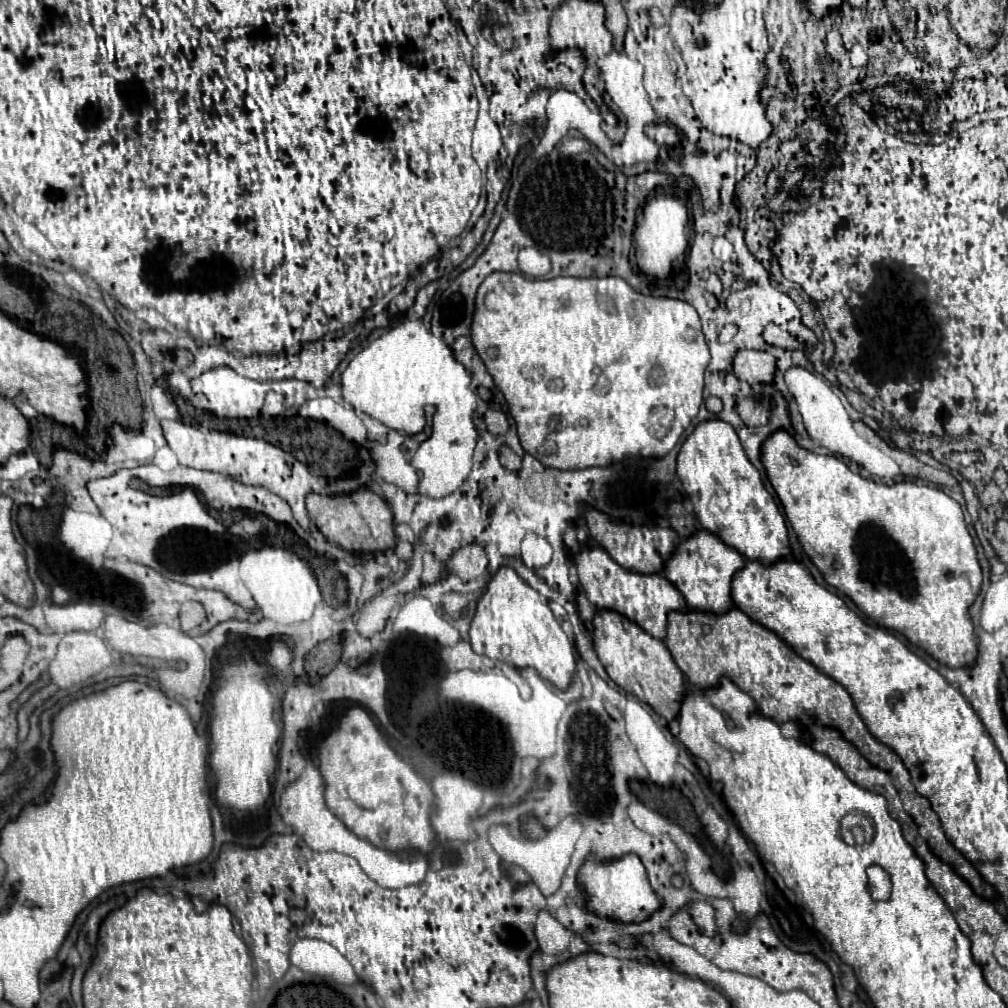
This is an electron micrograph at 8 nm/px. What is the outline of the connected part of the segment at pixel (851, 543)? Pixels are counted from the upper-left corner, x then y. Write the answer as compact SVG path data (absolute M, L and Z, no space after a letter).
M776 430L776 432L772 432L766 438L766 442L762 444L762 464L764 464L766 472L768 472L768 478L770 478L772 486L774 486L774 490L776 490L782 506L784 506L786 518L790 520L792 530L796 532L802 548L806 550L810 560L818 566L818 570L822 572L824 580L830 586L834 586L844 596L852 598L852 602L868 618L872 618L878 626L902 634L910 644L922 648L932 658L936 658L940 664L944 664L948 668L972 668L976 664L976 658L978 658L978 636L974 632L974 622L970 618L970 606L976 602L976 598L978 598L978 594L982 590L982 568L980 568L980 562L978 562L978 556L976 556L974 540L972 540L972 536L970 536L970 532L966 528L962 508L960 508L960 504L954 498L944 494L940 488L930 488L926 484L898 482L898 484L892 484L892 486L884 486L884 484L878 484L874 480L862 478L860 474L852 472L846 466L846 462L842 458L838 458L838 456L832 456L832 454L830 456L820 456L820 454L814 454L810 450L800 448L796 444L796 440L786 430Z

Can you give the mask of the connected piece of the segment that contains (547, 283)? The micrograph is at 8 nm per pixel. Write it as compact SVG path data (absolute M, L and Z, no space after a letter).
M492 272L478 288L474 322L470 332L478 356L482 358L496 388L504 394L508 402L508 412L516 422L522 448L548 468L574 470L574 468L590 468L590 466L610 466L612 462L622 462L626 458L664 458L676 446L678 438L690 426L692 418L698 414L704 402L702 398L704 370L710 362L710 352L704 342L698 312L694 310L694 306L678 298L640 294L620 276L610 276L610 278L558 276L546 280L546 278L526 278L516 272Z

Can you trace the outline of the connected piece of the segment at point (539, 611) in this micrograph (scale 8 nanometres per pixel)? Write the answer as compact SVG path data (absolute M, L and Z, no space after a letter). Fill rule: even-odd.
M500 566L486 584L484 594L478 598L468 636L476 654L514 664L516 668L532 666L560 690L568 688L576 670L576 654L560 622L554 618L548 604L542 602L540 594L510 566Z

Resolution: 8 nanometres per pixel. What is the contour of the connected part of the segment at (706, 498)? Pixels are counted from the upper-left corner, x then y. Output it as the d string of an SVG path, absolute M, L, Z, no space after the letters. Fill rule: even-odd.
M714 418L694 428L678 454L678 478L694 504L702 528L714 532L744 558L774 564L790 552L784 518L774 498L766 492L758 470L752 468L736 430L728 422Z

